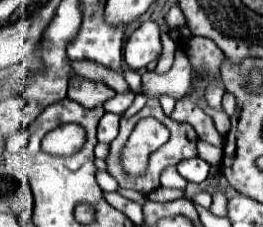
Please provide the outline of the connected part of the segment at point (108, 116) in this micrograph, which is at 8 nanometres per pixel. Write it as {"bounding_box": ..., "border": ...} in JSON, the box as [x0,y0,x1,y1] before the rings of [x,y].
{"bounding_box":[97,113,119,143],"border":[[[105,113],[103,119],[99,121],[99,129],[97,129],[97,139],[101,143],[111,143],[117,137],[119,131],[119,115],[113,113]]]}

